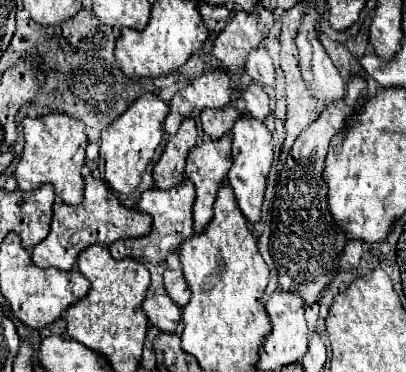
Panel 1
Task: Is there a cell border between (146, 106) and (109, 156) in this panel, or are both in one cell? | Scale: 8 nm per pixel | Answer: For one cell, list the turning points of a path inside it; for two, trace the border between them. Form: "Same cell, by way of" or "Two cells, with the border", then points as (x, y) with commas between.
Same cell, by way of (139, 133), (125, 134), (110, 147)

